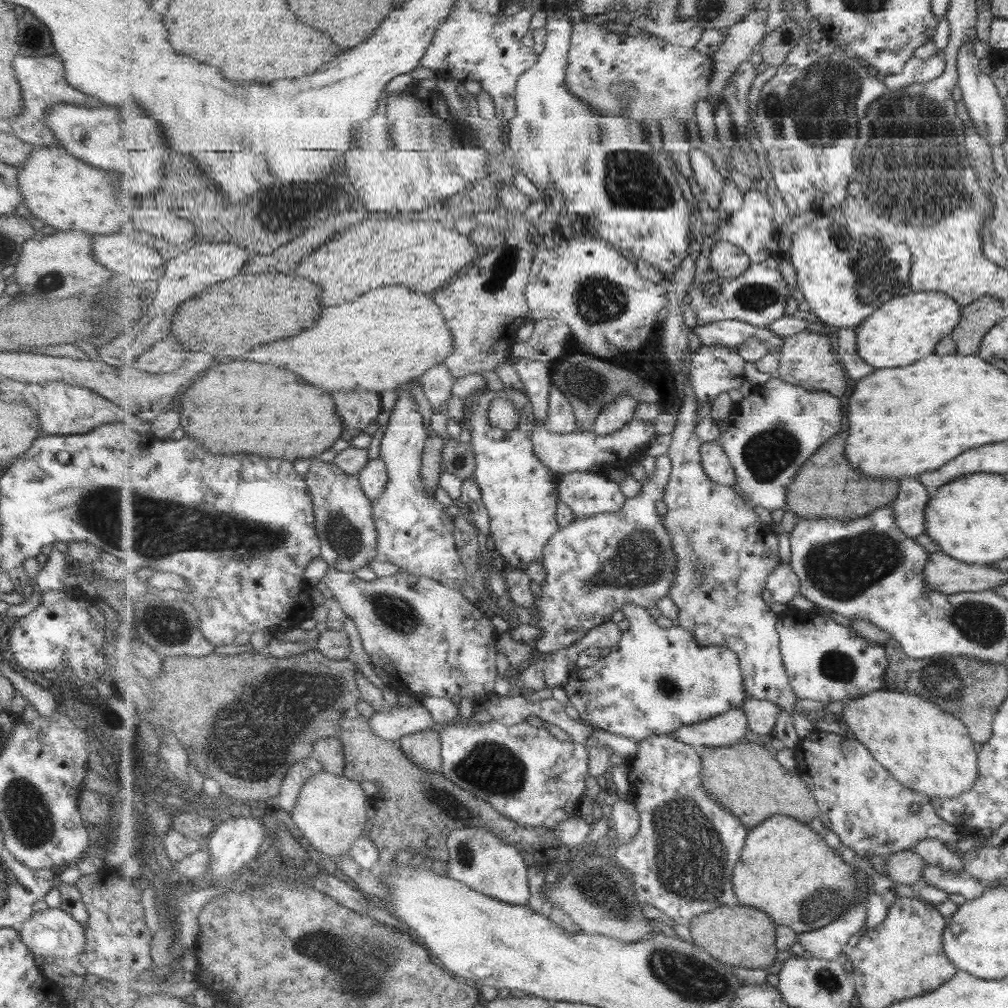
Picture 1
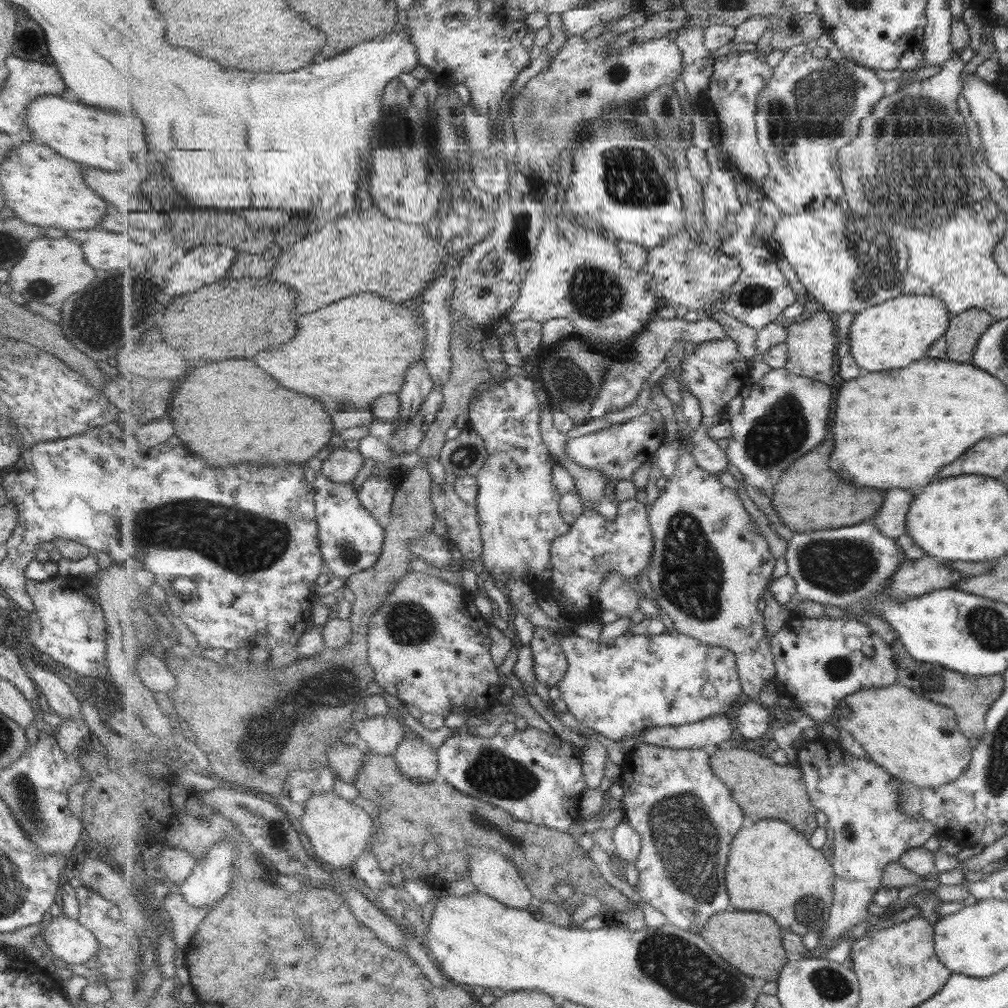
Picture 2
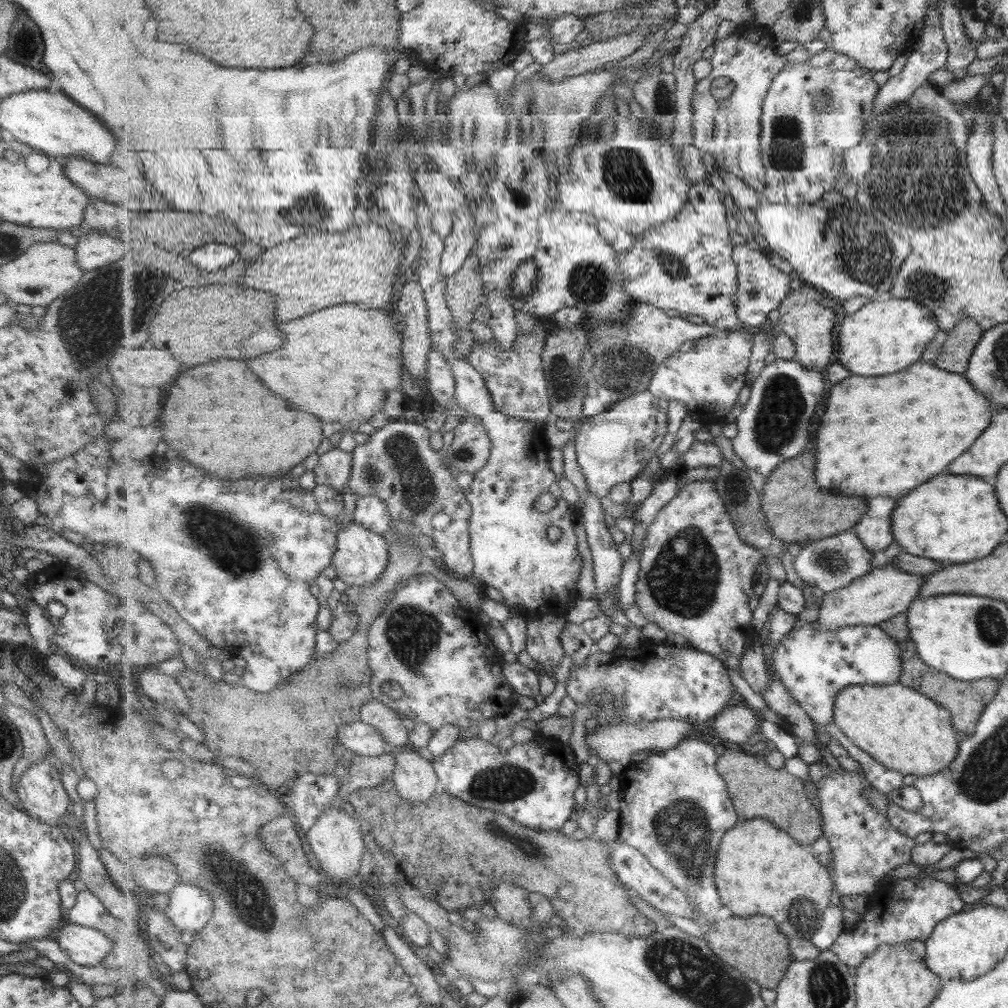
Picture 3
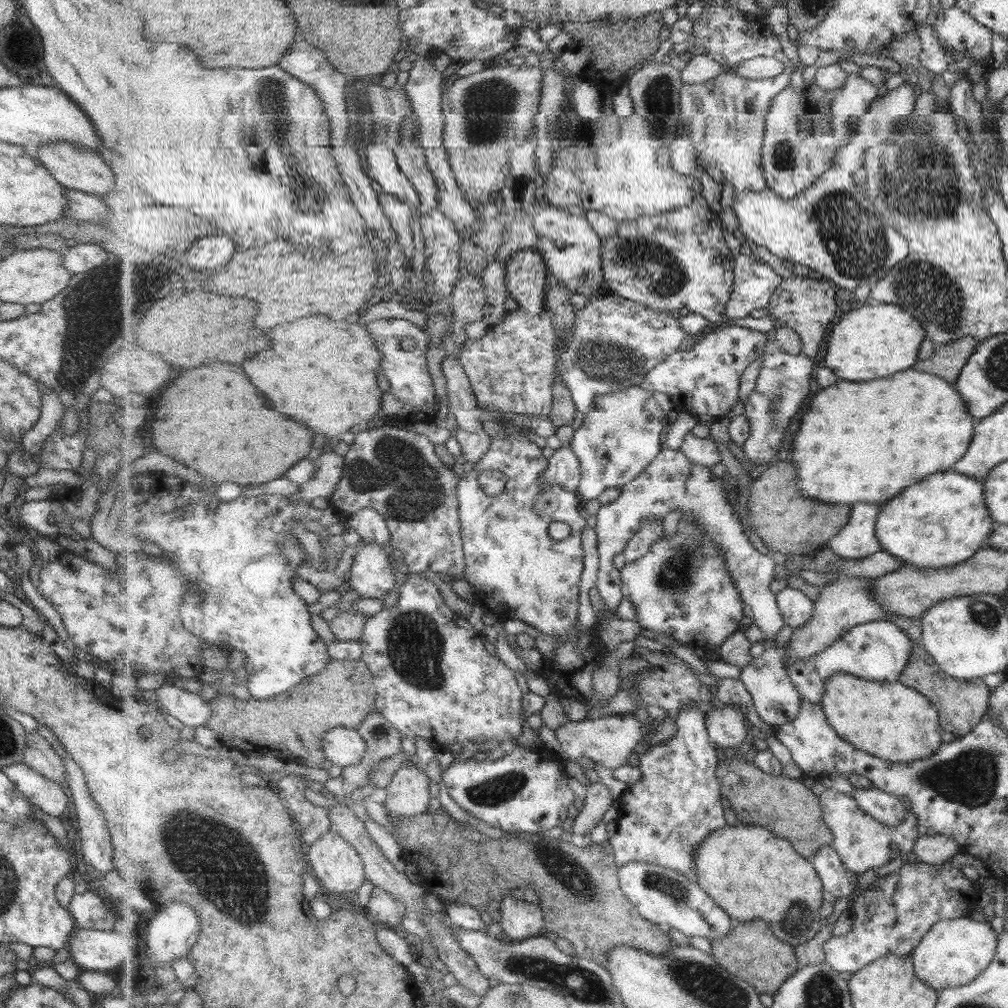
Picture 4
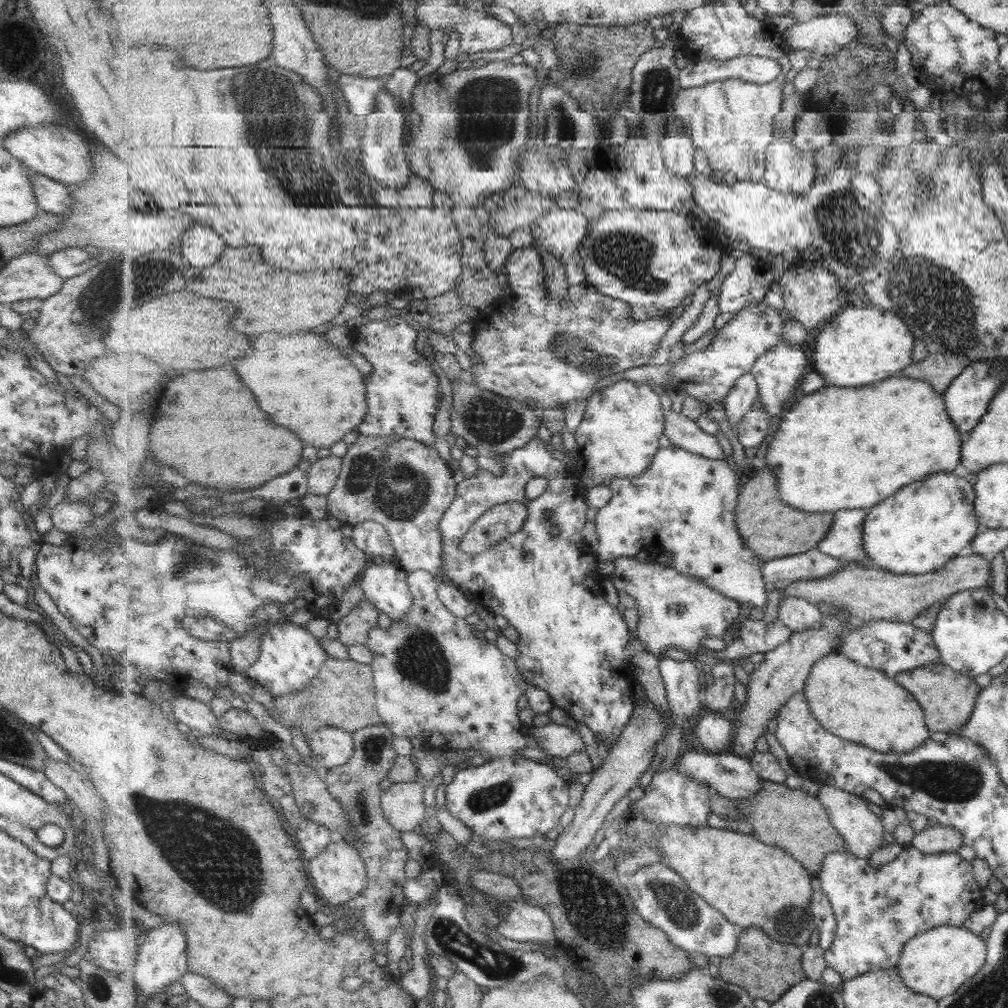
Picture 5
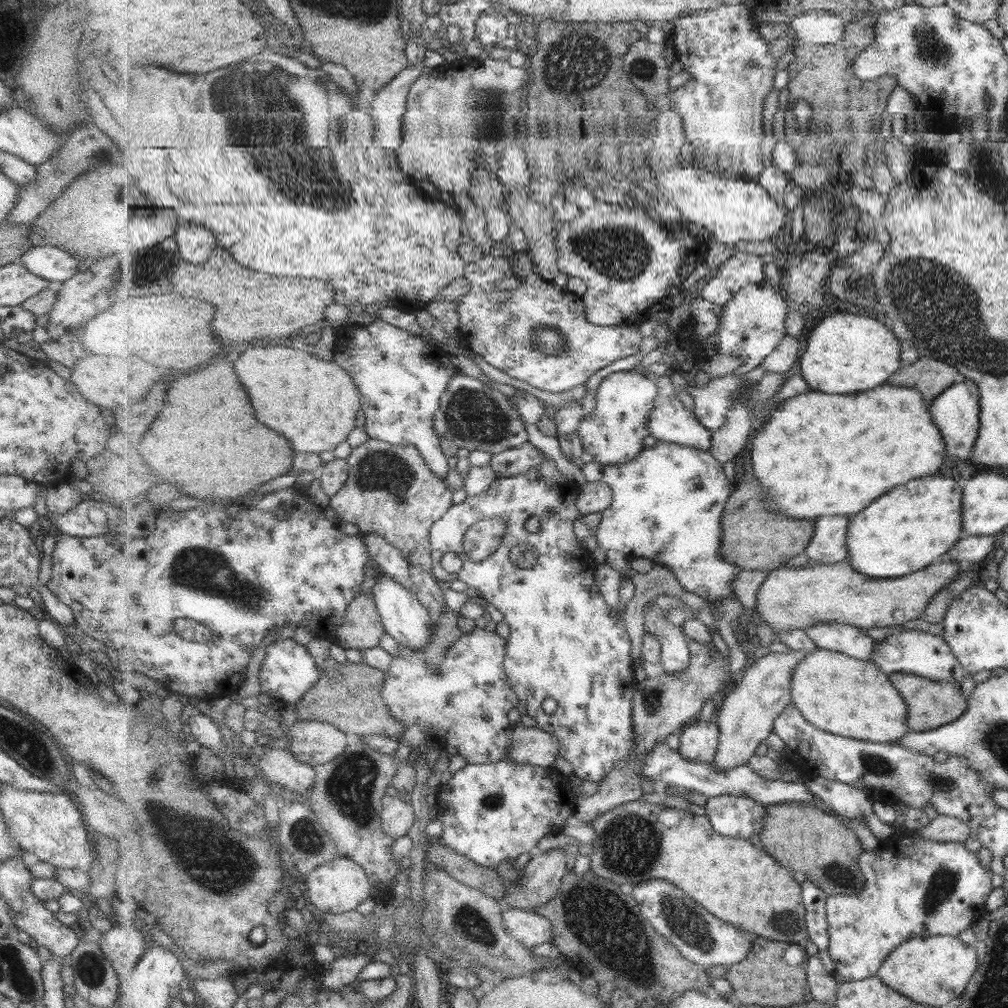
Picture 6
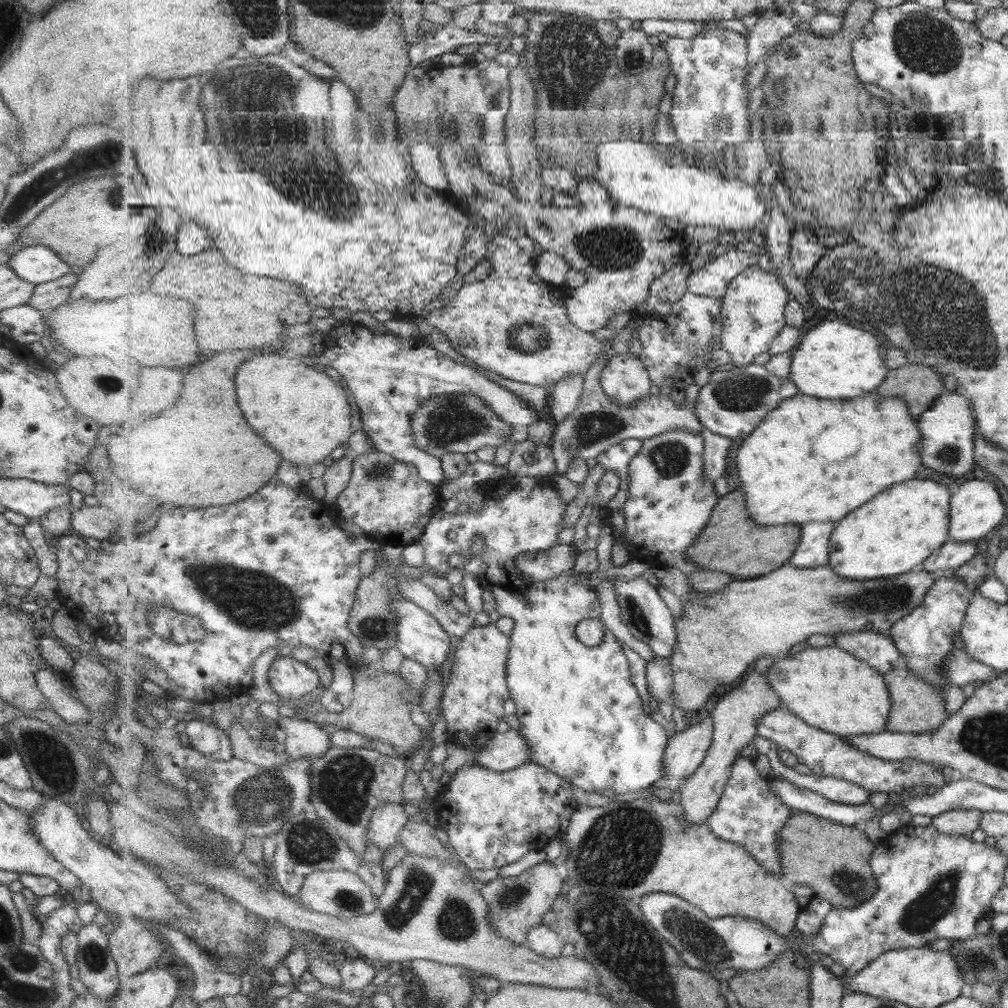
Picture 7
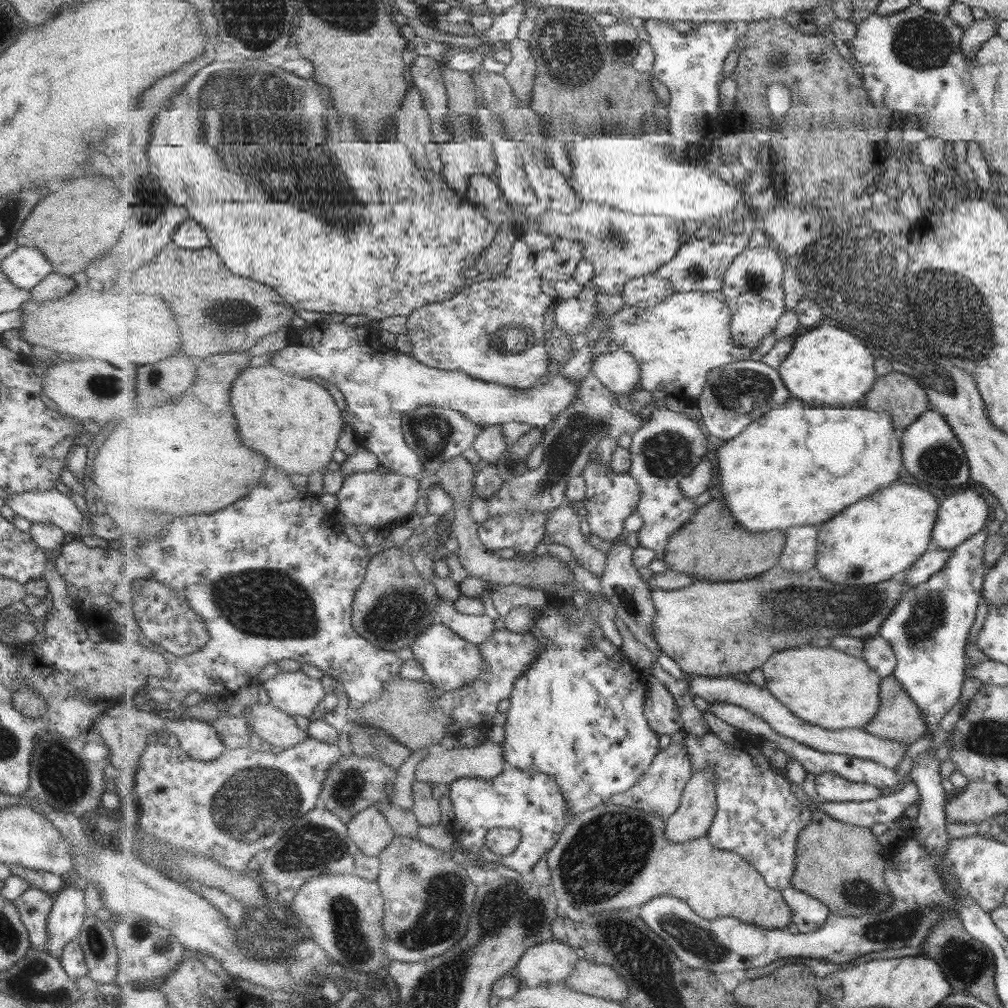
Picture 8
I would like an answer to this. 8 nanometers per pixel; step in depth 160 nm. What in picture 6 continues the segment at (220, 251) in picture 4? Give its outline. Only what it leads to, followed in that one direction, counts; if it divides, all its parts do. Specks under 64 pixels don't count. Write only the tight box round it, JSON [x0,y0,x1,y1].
[177,224,219,264]

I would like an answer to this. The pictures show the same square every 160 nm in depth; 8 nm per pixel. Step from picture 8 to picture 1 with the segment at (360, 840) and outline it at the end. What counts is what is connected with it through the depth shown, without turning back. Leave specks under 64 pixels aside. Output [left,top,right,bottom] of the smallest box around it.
[399,731,444,772]

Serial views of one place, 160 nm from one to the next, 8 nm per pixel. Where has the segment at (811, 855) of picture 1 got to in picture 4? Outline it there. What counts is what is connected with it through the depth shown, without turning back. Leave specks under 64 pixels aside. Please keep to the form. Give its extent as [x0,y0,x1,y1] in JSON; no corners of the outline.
[694,824,825,947]

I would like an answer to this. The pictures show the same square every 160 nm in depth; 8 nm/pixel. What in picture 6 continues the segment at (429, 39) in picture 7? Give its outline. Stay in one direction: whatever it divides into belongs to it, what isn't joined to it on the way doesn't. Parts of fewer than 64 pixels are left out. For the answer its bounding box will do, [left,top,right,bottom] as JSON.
[369,64,425,157]

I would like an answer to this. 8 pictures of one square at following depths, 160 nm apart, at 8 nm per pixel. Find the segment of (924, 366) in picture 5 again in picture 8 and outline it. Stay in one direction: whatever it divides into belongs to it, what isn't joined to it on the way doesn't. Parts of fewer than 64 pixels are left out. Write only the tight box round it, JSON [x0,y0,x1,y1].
[857,370,929,432]

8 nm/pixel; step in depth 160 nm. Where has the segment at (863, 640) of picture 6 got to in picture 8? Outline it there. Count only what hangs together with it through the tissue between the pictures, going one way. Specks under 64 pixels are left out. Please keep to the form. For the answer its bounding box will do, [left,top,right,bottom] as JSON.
[864,634,898,680]

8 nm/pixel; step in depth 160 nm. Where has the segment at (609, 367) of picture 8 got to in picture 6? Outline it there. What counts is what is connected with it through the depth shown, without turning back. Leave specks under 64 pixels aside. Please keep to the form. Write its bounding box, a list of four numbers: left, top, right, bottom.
[578,368,659,466]

